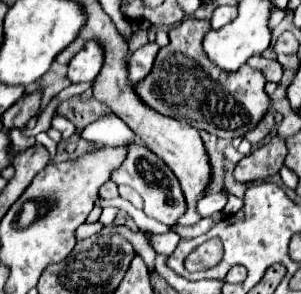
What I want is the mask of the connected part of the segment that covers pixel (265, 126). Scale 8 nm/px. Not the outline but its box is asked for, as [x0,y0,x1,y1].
[246,112,274,146]

